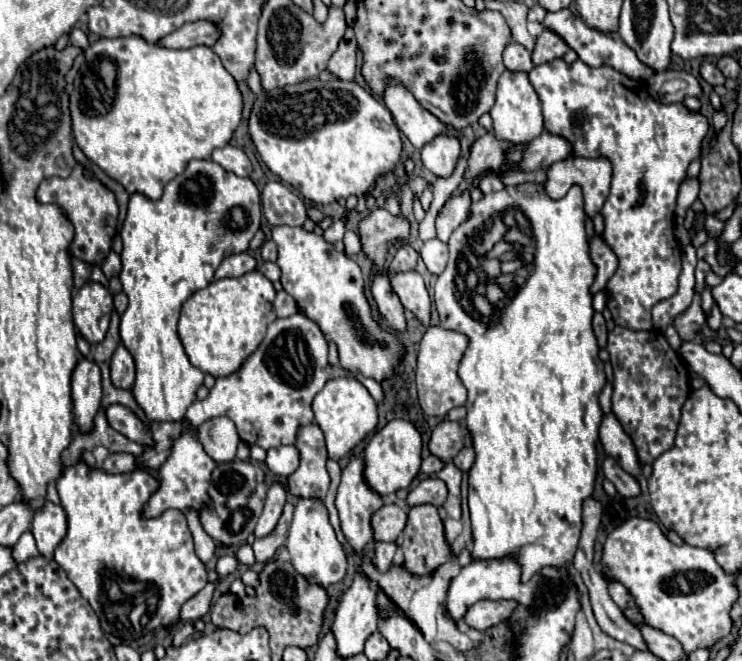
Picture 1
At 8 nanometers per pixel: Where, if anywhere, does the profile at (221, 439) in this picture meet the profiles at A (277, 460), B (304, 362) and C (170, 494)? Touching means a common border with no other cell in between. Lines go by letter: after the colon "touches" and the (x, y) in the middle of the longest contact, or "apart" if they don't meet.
A: apart
B: touches (224, 416)
C: touches (203, 447)

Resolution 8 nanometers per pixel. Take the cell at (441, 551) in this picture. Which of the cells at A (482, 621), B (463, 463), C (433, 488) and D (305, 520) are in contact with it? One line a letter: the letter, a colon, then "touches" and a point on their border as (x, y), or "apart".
A: apart
B: apart
C: touches (423, 503)
D: apart

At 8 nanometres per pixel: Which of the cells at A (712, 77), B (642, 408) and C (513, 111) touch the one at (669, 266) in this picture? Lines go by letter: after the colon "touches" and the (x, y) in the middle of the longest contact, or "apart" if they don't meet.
A: apart
B: touches (633, 329)
C: touches (539, 99)

